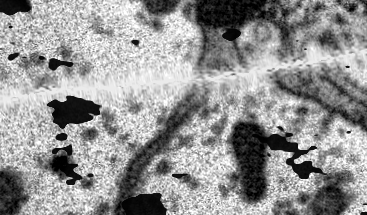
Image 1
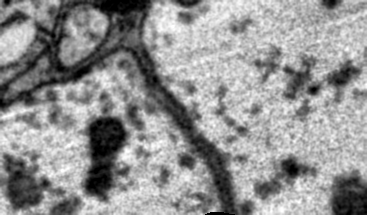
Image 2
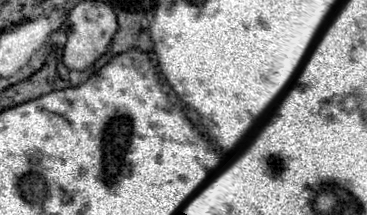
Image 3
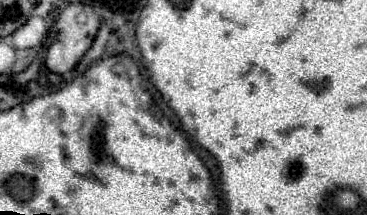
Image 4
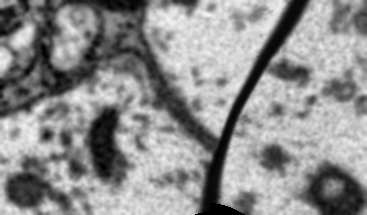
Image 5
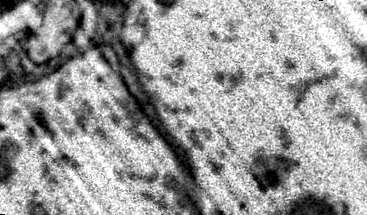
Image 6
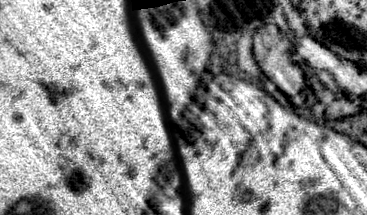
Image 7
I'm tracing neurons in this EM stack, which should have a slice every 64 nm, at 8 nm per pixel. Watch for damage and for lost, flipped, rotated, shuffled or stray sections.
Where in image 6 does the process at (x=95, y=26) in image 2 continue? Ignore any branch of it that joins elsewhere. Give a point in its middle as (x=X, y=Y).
(x=59, y=16)

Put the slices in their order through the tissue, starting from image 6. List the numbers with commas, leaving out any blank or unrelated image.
6, 7, 4, 5, 3, 1, 2

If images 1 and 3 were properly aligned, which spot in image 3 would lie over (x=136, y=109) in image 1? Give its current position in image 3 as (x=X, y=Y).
(x=242, y=117)

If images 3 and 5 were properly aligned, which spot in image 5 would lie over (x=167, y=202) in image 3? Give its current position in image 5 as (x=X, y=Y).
(x=174, y=200)

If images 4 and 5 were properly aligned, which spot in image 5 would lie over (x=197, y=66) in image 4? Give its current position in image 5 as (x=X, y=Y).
(x=206, y=60)

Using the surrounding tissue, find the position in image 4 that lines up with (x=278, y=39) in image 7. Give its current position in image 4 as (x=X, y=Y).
(x=68, y=19)

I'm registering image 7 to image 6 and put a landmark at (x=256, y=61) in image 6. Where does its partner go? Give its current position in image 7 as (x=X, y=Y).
(x=108, y=66)

